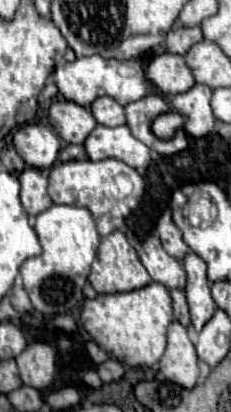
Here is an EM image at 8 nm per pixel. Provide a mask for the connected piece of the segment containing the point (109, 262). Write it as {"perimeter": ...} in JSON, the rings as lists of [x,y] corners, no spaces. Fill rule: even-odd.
{"perimeter":[[[115,231],[101,239],[97,259],[91,265],[89,283],[97,293],[119,293],[149,285],[151,275],[143,269],[127,237]]]}

